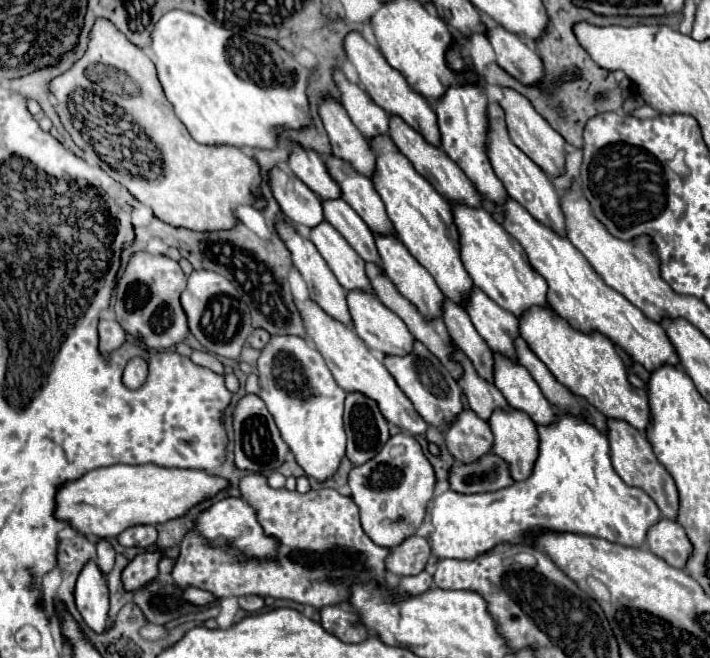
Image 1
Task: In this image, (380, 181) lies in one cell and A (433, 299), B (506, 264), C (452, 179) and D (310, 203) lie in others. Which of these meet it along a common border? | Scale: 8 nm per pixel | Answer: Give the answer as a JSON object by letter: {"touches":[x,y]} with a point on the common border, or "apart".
{"A":{"touches":[419,262]},"B":{"touches":[459,244]},"C":{"touches":[416,169]},"D":"apart"}

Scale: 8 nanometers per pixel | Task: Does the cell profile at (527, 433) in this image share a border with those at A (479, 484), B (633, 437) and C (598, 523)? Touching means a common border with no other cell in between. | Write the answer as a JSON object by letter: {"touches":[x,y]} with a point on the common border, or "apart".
{"A":{"touches":[506,462]},"B":"apart","C":{"touches":[535,458]}}

